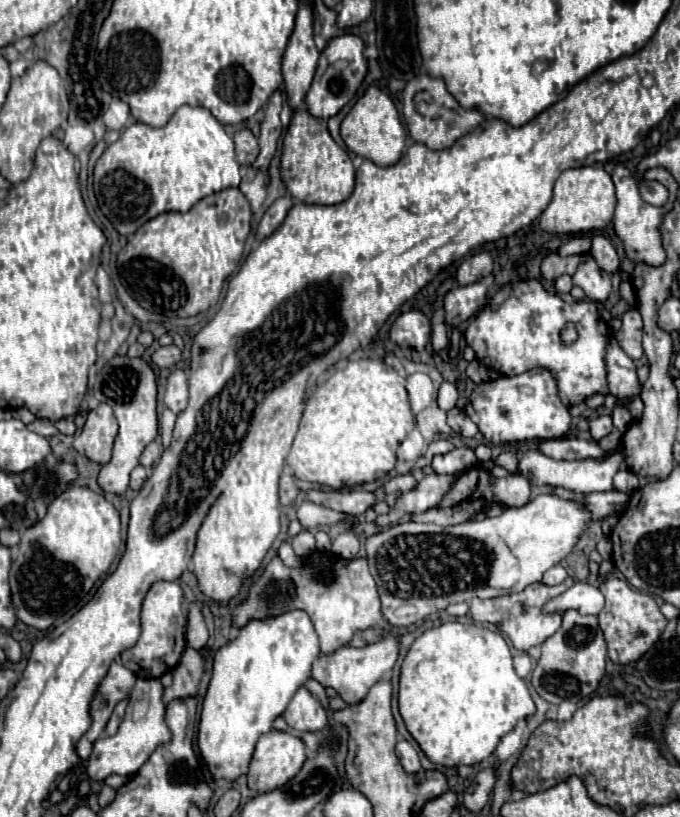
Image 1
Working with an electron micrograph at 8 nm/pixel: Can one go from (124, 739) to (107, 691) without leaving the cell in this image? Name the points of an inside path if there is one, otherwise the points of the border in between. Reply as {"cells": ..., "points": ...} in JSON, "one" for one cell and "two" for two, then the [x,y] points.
{"cells":"two","points":[[90,757],[94,741],[97,741],[98,737],[101,737],[104,734]]}

